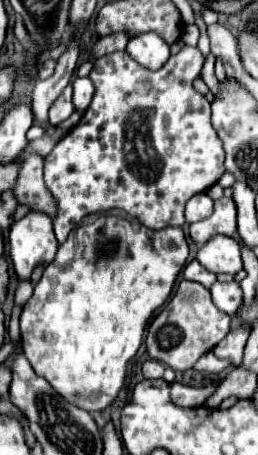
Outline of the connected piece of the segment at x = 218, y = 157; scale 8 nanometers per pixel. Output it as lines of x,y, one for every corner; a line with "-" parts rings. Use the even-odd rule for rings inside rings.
183,45
183,49
169,57
169,61
157,69
157,71
151,71
151,69
145,69
141,67
137,61
133,61
127,51
117,51
117,53
111,53
111,55
105,55
101,59
95,61
91,73
87,75
91,81
93,81
93,87
95,87
95,95
93,95
93,101
91,105
87,107
87,111
83,113
81,121
77,127
69,129
65,133
65,137
53,147
53,151
43,159
43,167
45,167
45,185
47,189
51,191
51,195
55,197
55,203
57,203
57,213
55,213
55,237
59,243
63,243
67,239
67,235
71,233
71,229
77,227
77,223
85,217
85,215
91,215
91,213
101,213
101,211
107,211
107,209
123,209
127,211
129,215
137,217
143,225
151,227
151,229
163,229
163,227
169,227
169,225
183,225
185,223
185,203
197,195
197,193
205,193
211,185
215,185
221,175
225,173
225,153
223,153
223,143
219,141
215,129
211,127
211,103
193,89
193,79
201,73
201,67
203,67
203,61
205,57
201,55
201,51
197,47
189,47
189,45

